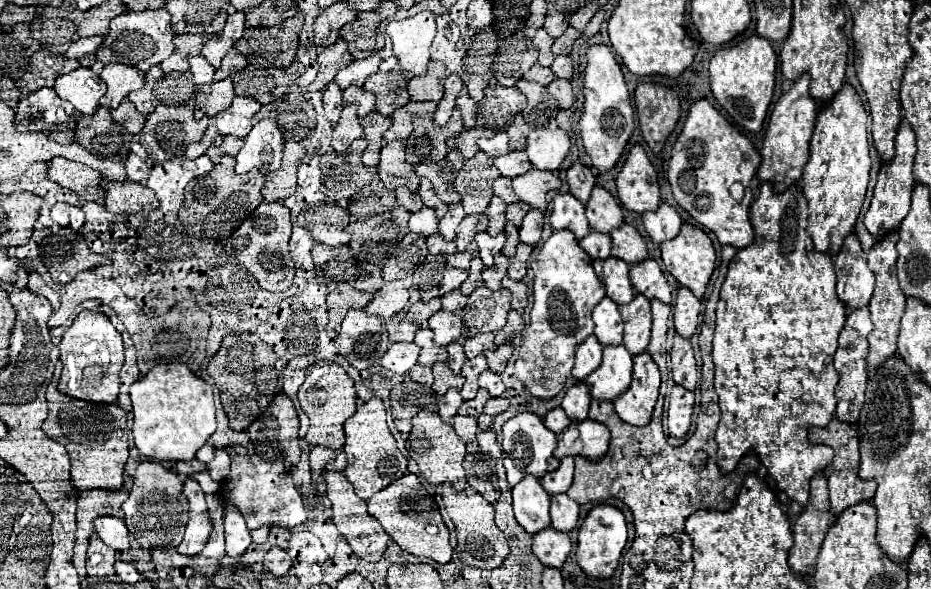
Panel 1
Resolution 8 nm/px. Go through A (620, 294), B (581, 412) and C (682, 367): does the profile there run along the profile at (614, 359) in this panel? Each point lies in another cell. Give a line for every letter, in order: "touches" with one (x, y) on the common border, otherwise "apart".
A: apart
B: touches (587, 390)
C: apart

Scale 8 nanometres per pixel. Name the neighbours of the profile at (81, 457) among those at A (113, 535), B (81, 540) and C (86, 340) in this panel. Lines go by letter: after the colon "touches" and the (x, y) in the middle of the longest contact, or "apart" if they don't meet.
A: apart
B: touches (101, 488)
C: touches (71, 396)

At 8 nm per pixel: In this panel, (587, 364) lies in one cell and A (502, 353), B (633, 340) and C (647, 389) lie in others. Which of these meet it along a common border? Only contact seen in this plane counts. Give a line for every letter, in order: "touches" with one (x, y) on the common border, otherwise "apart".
A: apart
B: apart
C: apart

